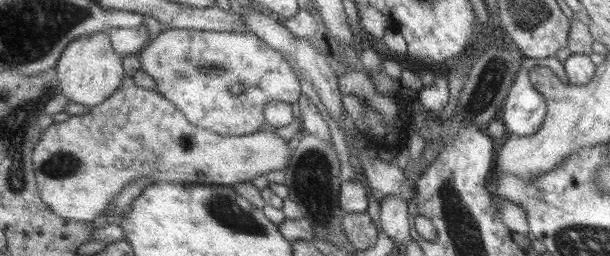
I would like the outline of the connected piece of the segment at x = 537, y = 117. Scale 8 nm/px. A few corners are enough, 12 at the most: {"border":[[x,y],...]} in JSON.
{"border":[[557,58],[521,61],[499,118],[507,134],[535,133],[546,114],[529,71],[542,66],[565,85]]}

